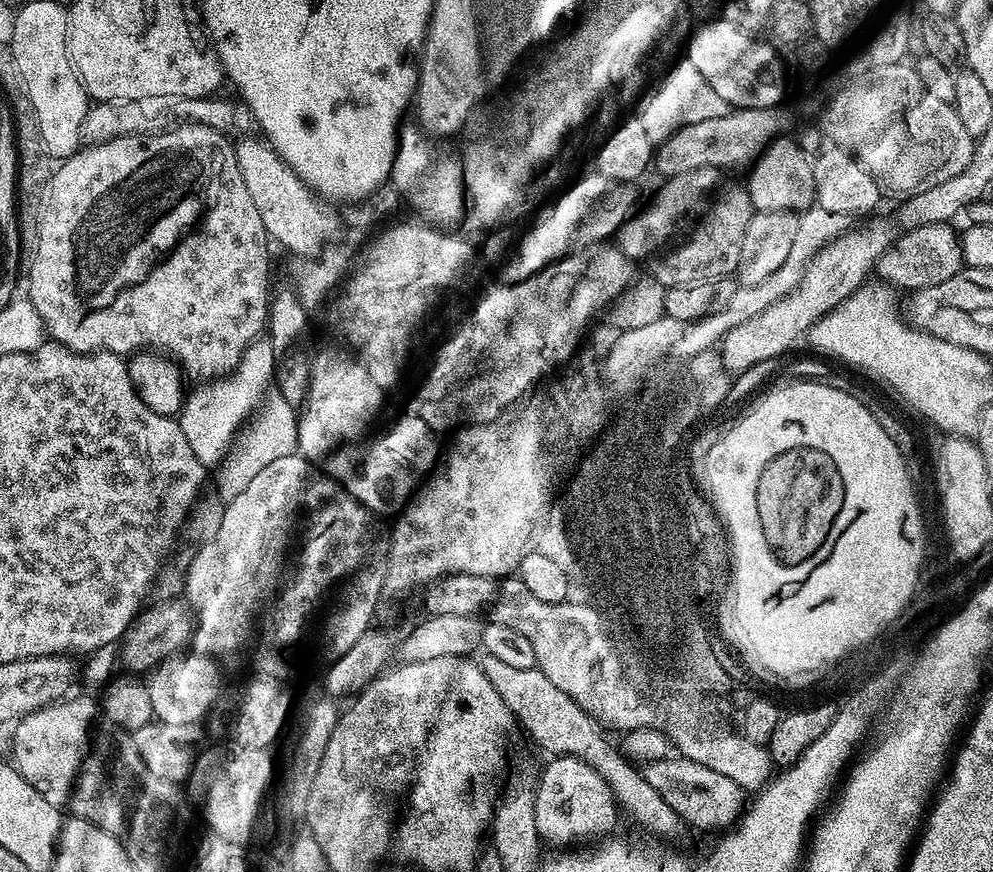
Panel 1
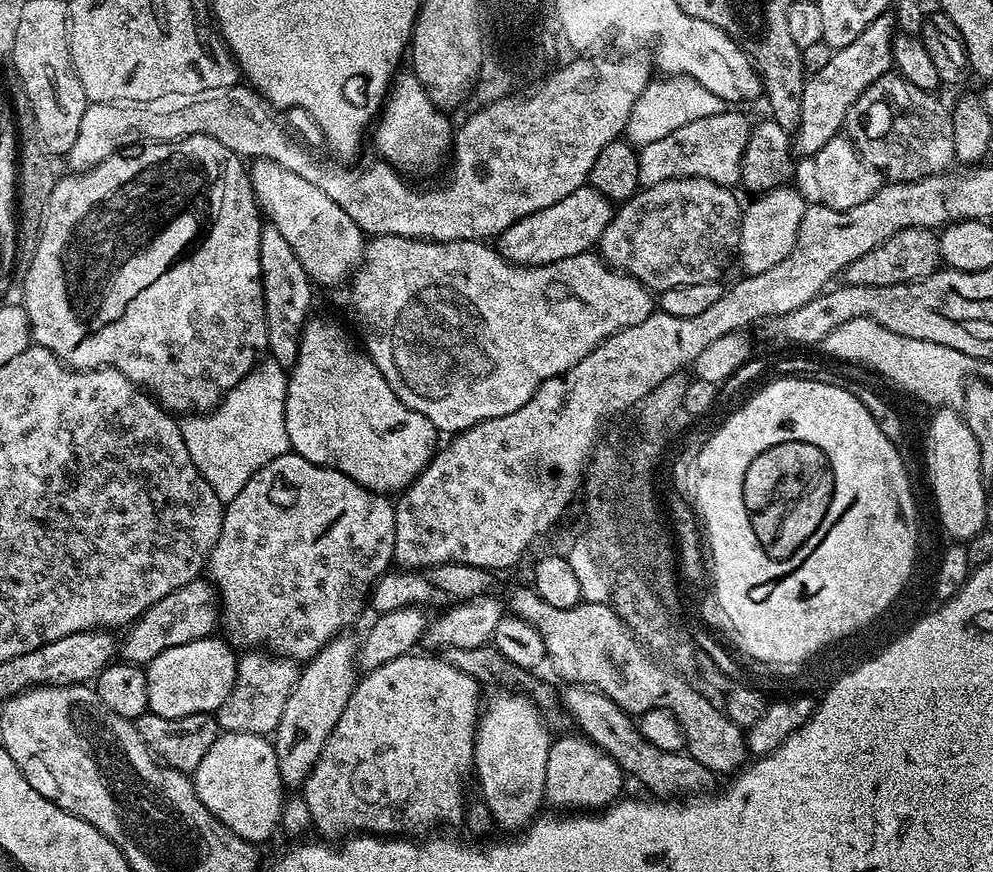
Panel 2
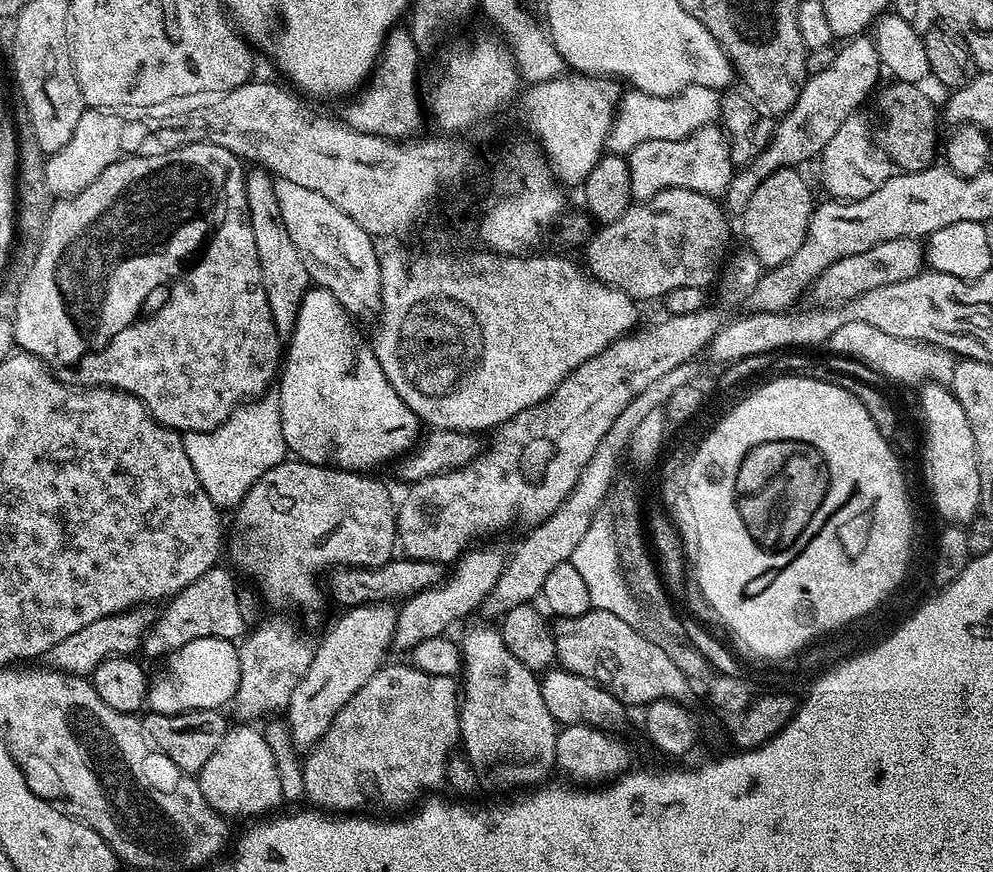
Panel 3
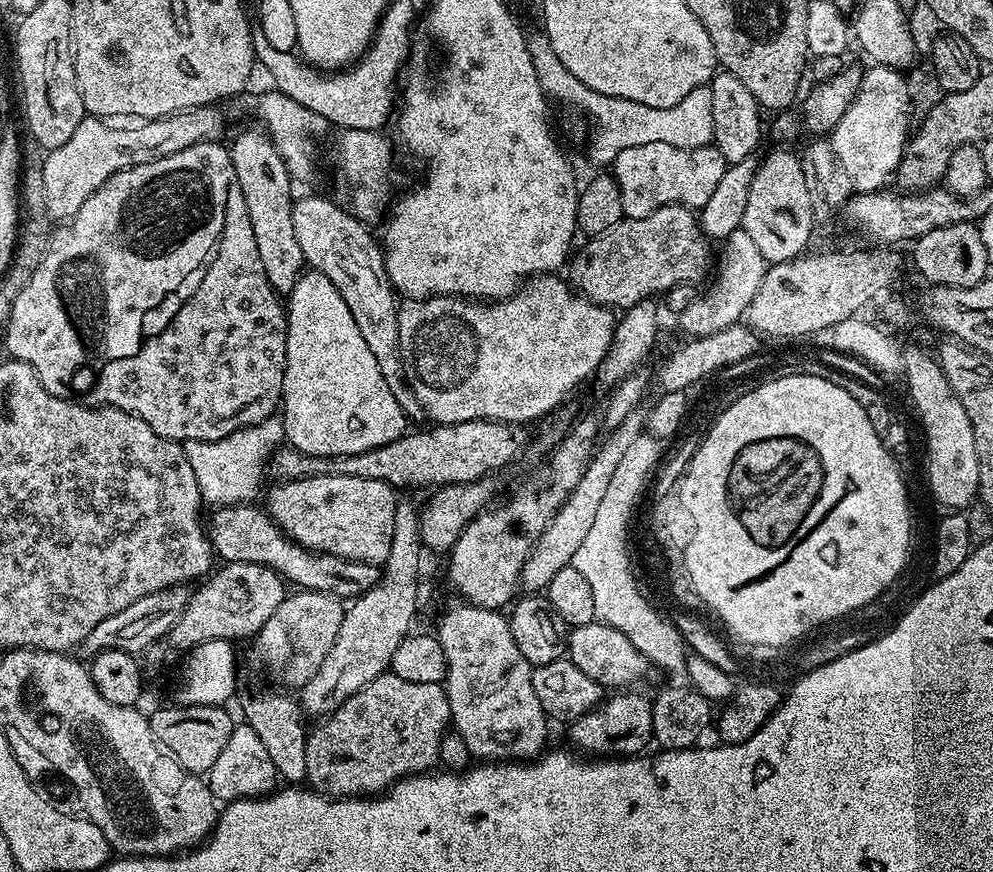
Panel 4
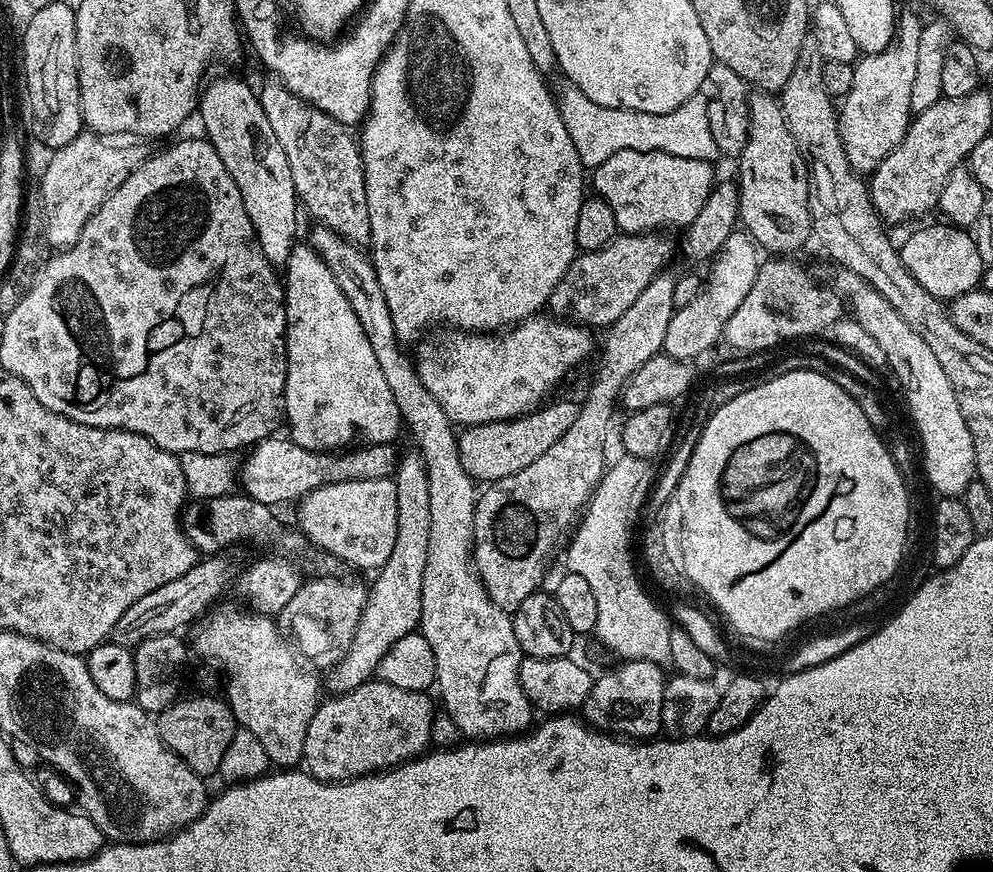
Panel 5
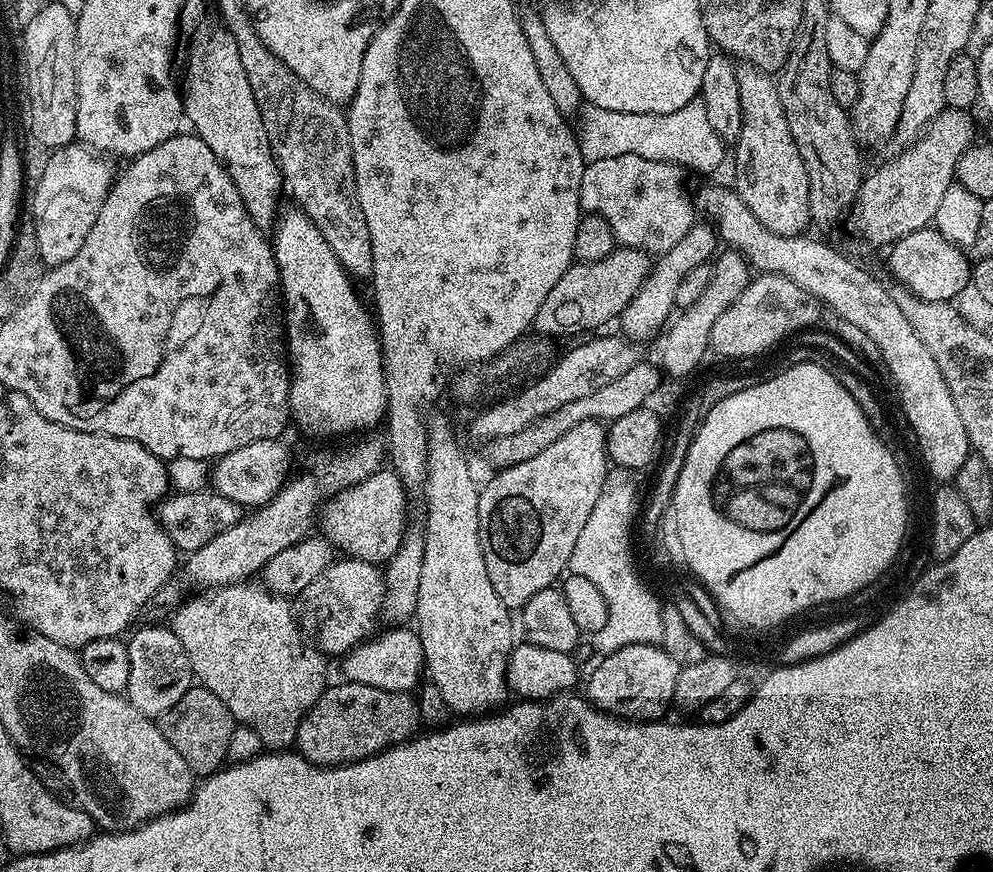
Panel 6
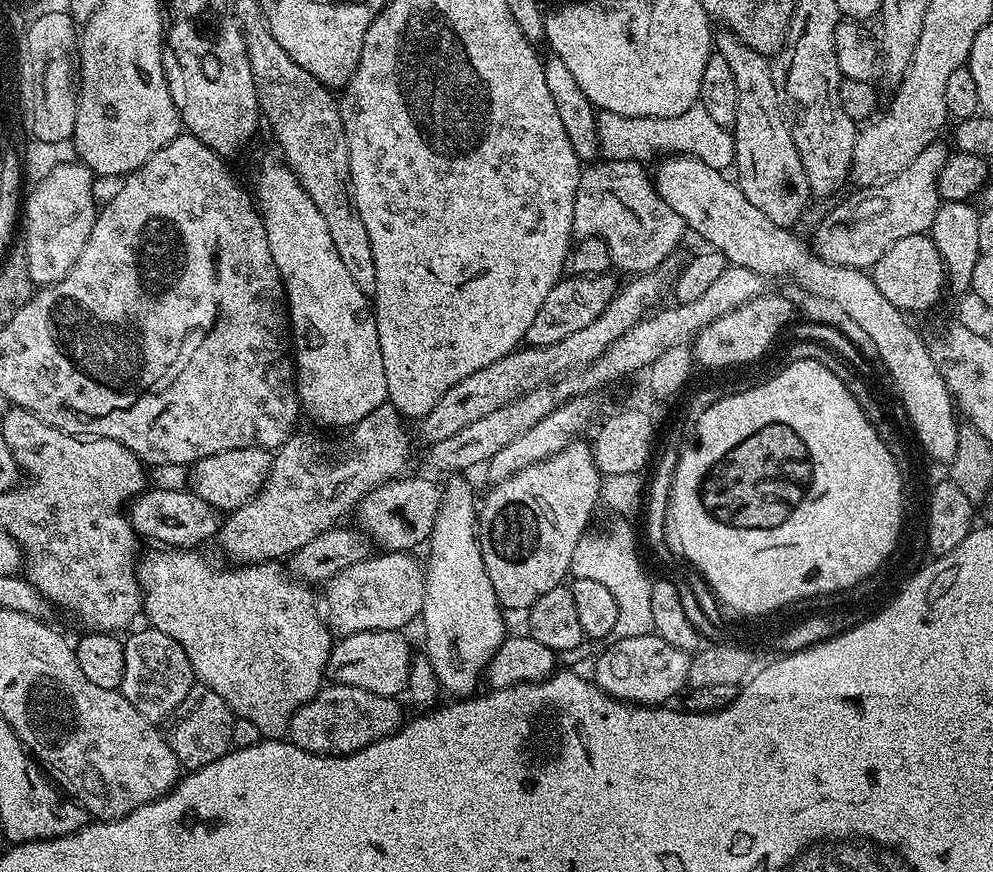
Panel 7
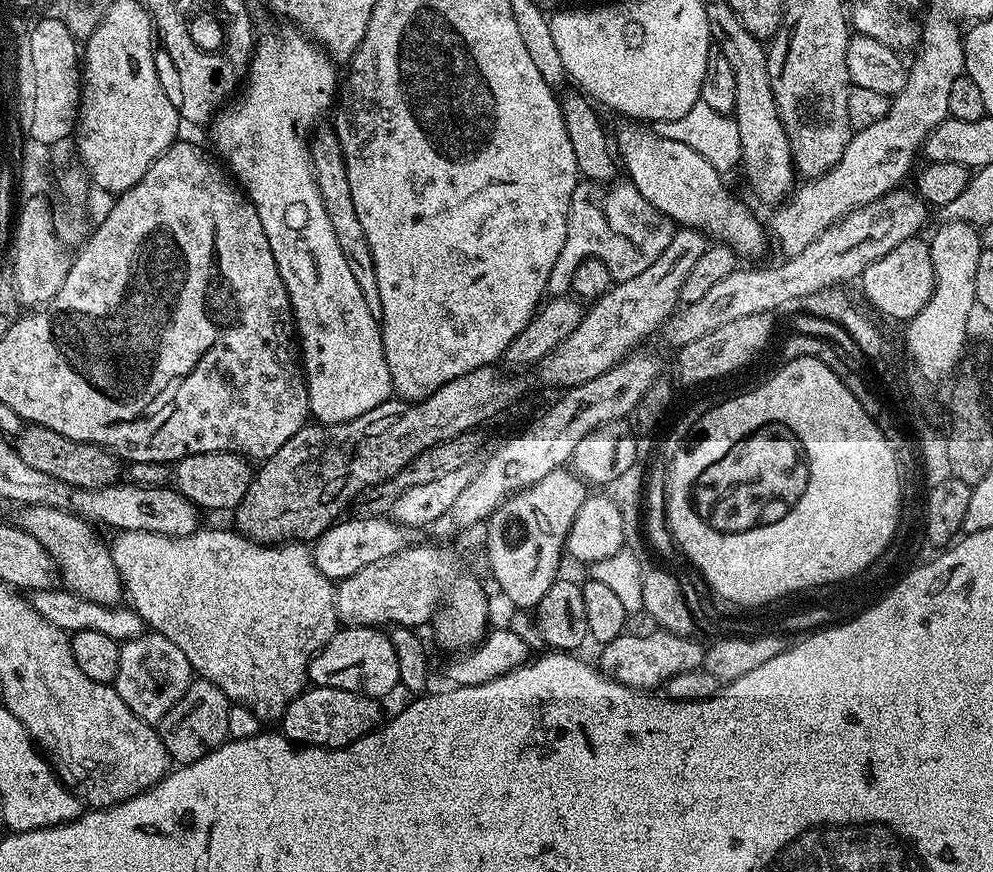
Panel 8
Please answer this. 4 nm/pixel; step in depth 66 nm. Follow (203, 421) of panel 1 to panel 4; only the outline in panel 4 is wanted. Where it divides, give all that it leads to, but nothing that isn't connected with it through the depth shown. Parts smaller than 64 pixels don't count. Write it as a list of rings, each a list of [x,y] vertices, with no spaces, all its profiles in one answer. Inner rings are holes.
[[[273,414],[268,420],[263,420],[261,424],[251,424],[248,428],[237,428],[234,434],[230,434],[221,440],[214,442],[198,442],[197,440],[183,441],[184,453],[186,454],[186,462],[190,462],[190,466],[194,470],[194,479],[198,481],[198,490],[200,491],[200,499],[205,505],[212,504],[211,506],[223,506],[226,504],[246,504],[255,501],[256,495],[260,492],[260,483],[264,480],[264,472],[266,476],[266,469],[269,467],[274,449],[284,440],[284,422],[279,415]]]

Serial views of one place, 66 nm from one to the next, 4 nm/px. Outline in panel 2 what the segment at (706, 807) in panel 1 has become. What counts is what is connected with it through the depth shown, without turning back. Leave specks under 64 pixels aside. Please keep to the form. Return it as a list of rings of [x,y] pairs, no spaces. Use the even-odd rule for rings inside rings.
[[[570,684],[563,689],[564,708],[572,715],[574,723],[580,726],[579,731],[594,741],[596,745],[629,777],[632,776],[644,788],[649,788],[651,795],[656,798],[688,798],[693,794],[703,793],[714,780],[714,773],[702,766],[683,751],[663,752],[658,746],[647,744],[644,735],[634,723],[633,717],[623,712],[616,703],[597,688],[588,688],[585,684]]]

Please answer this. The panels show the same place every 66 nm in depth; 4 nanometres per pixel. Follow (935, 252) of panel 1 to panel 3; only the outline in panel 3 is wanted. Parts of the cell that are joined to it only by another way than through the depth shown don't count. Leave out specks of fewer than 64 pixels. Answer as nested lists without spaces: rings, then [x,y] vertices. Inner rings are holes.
[[[894,238],[890,242],[878,242],[878,246],[870,246],[870,250],[862,250],[862,254],[850,254],[850,258],[834,262],[812,283],[810,296],[820,306],[842,304],[878,286],[890,286],[890,282],[906,282],[918,275],[925,264],[926,248],[919,239]]]

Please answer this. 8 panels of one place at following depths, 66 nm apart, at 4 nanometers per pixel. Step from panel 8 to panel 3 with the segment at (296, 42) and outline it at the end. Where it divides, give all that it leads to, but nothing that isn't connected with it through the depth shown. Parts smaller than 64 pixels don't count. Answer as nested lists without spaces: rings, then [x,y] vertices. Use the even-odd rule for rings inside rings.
[[[309,287],[308,292],[302,298],[302,306],[298,310],[298,318],[296,325],[292,331],[292,335],[286,344],[286,355],[282,360],[282,371],[278,376],[278,395],[280,397],[280,417],[282,418],[282,438],[284,439],[285,449],[290,450],[293,457],[305,460],[308,464],[323,464],[330,468],[343,468],[346,472],[367,473],[369,470],[376,470],[379,464],[391,465],[393,462],[399,461],[401,457],[412,451],[421,439],[422,421],[420,417],[414,414],[414,410],[410,410],[410,406],[406,406],[406,402],[402,402],[402,398],[398,398],[398,394],[394,390],[394,386],[390,386],[390,382],[386,378],[386,374],[382,374],[382,366],[376,357],[376,351],[373,350],[371,343],[362,333],[356,329],[357,321],[348,315],[348,311],[338,302],[338,298],[334,294],[330,294],[330,290]]]

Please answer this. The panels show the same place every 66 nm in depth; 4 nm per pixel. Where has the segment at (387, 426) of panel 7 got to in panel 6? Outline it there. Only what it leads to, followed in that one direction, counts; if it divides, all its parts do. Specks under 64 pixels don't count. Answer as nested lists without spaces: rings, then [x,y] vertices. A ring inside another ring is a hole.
[[[380,439],[360,440],[341,452],[328,452],[310,461],[308,472],[301,476],[293,475],[269,504],[261,504],[259,508],[241,515],[240,521],[230,526],[230,530],[222,530],[222,534],[210,538],[206,546],[187,553],[185,560],[188,561],[182,564],[185,582],[196,588],[192,590],[207,590],[251,581],[255,572],[256,575],[263,573],[266,562],[270,562],[274,554],[282,554],[286,546],[294,546],[313,531],[318,513],[333,496],[376,475],[381,471],[383,460],[385,463],[386,444]]]

